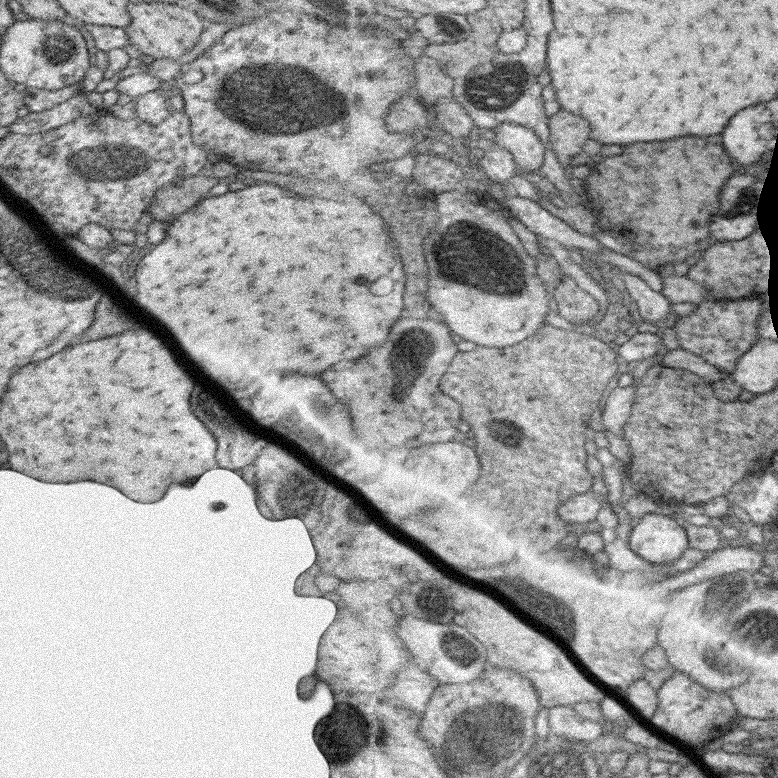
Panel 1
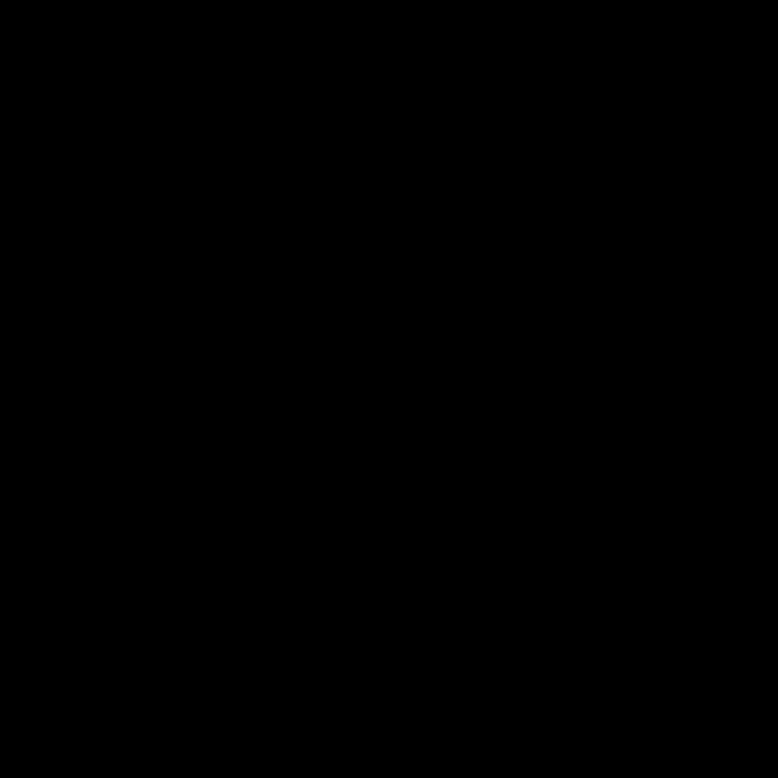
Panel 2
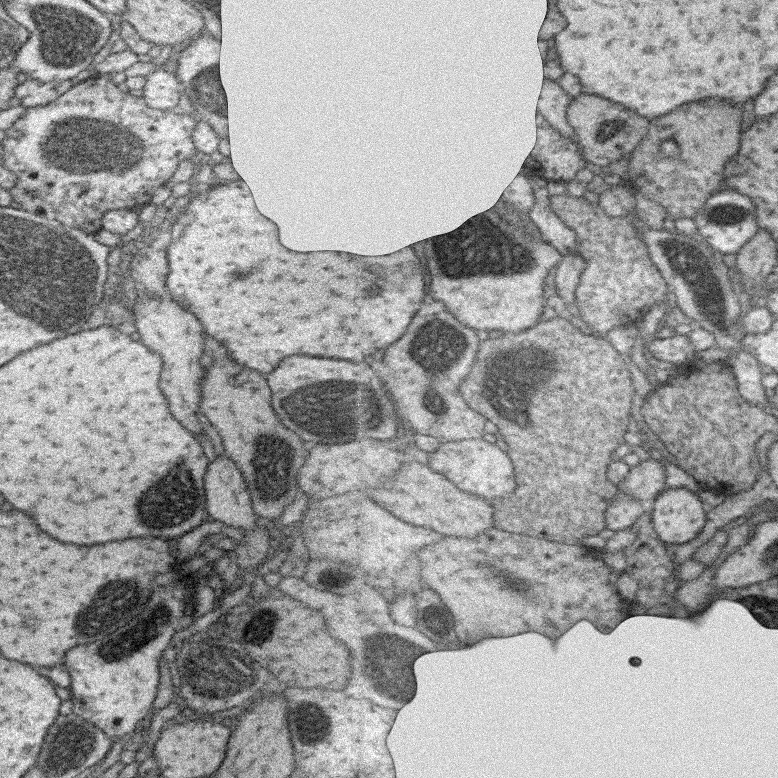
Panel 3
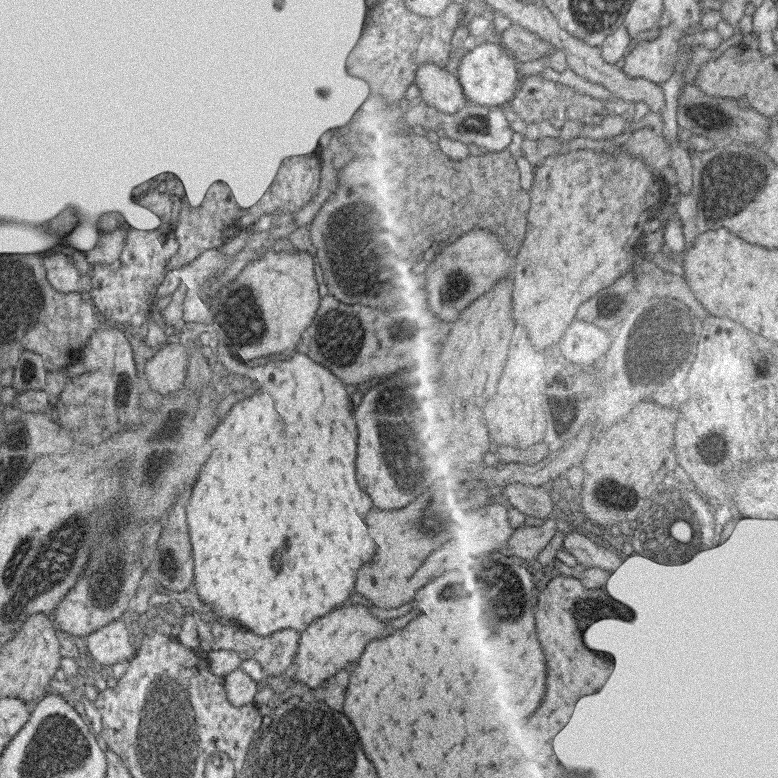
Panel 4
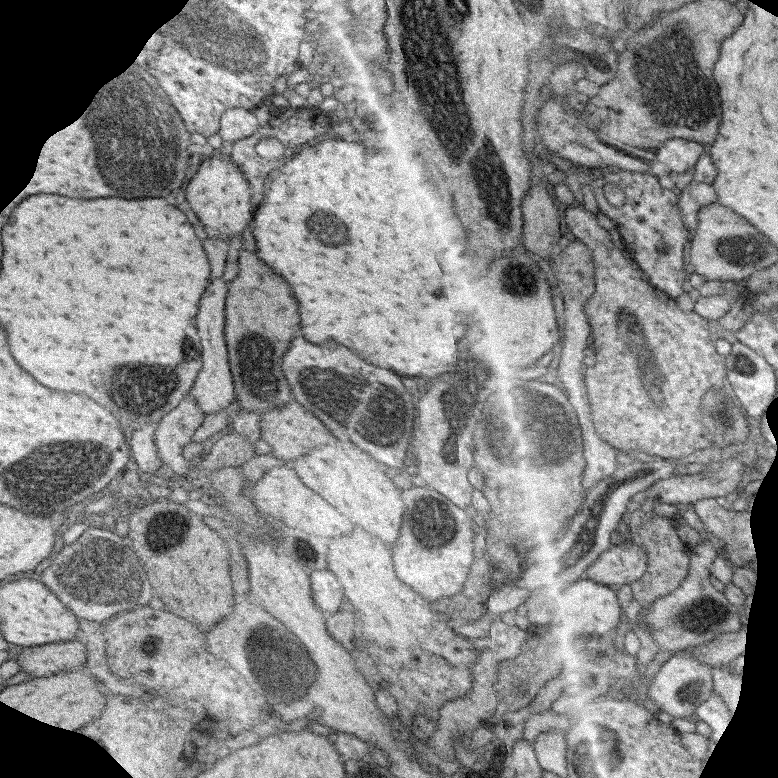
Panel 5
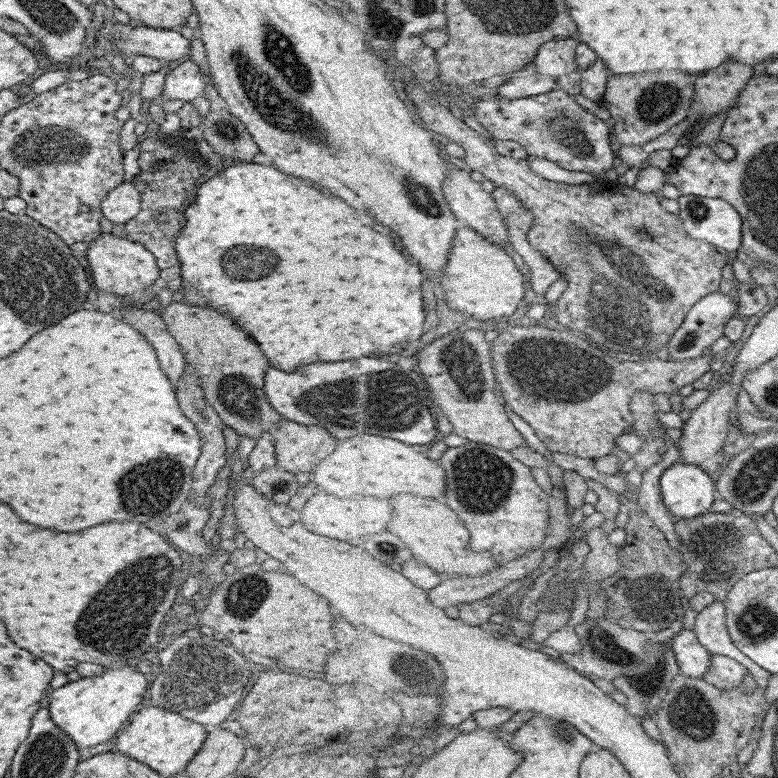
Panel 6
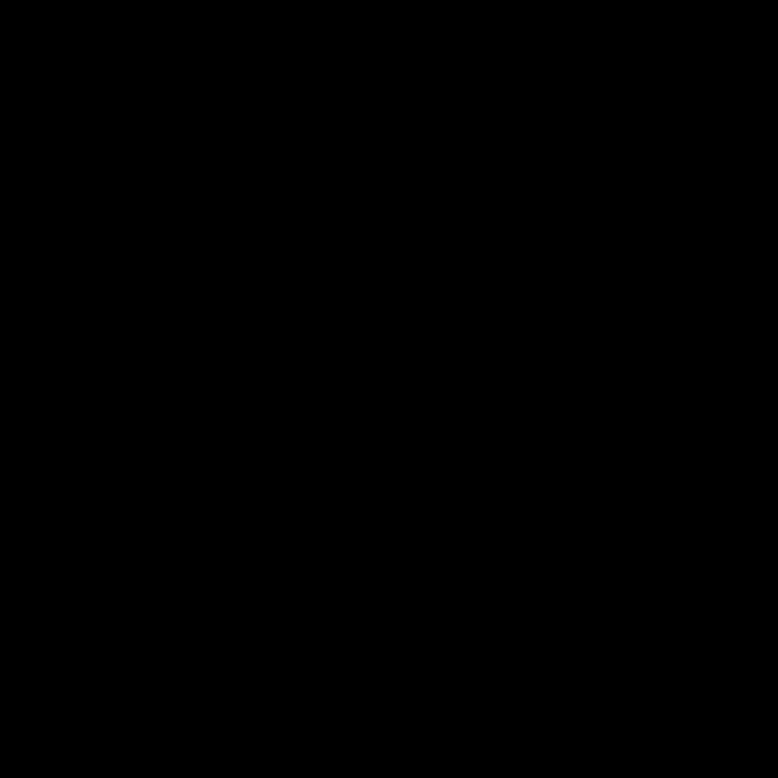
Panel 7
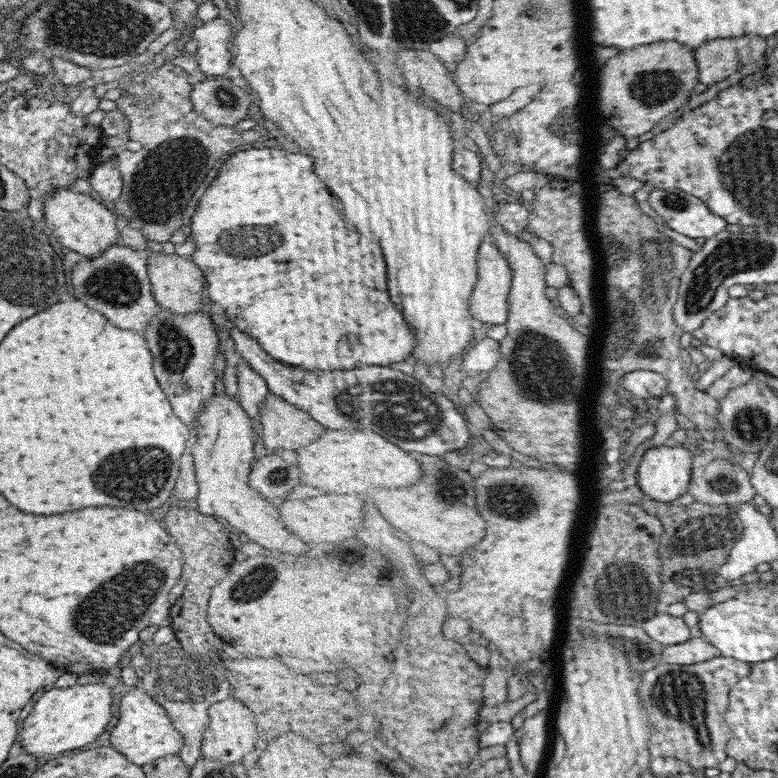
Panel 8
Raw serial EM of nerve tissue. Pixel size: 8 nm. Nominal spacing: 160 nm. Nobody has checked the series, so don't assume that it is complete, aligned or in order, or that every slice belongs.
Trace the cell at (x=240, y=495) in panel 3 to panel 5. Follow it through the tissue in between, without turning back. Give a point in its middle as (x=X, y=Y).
(x=212, y=389)

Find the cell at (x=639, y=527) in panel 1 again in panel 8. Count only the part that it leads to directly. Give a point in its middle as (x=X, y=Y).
(x=665, y=473)

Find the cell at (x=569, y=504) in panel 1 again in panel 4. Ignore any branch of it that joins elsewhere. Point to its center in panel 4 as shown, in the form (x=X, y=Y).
(x=441, y=87)

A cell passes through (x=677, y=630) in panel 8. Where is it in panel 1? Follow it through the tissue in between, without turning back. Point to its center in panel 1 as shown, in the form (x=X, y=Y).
(x=687, y=717)

